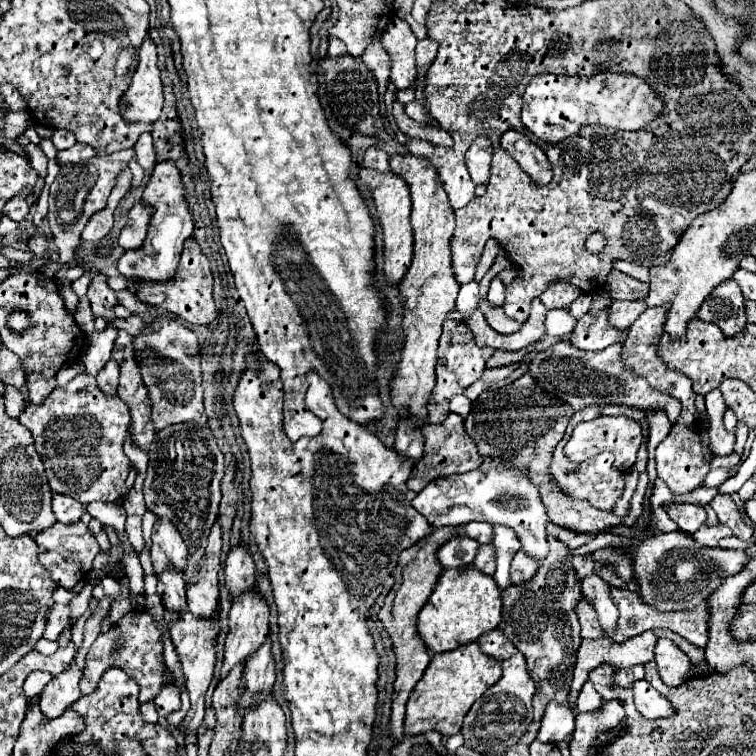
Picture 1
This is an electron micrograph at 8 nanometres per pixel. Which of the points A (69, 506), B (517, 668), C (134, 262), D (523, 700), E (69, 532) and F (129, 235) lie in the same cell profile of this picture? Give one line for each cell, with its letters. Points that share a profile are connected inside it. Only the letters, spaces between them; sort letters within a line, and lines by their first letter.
A
B D
C
E
F

